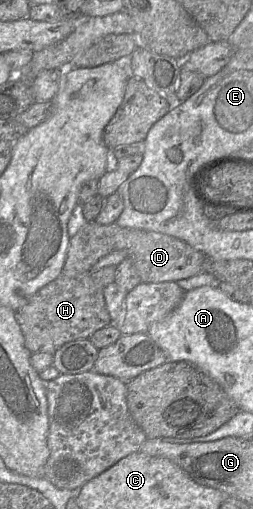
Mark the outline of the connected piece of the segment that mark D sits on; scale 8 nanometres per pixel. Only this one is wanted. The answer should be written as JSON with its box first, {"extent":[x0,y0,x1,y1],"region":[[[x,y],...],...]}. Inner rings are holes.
{"extent":[63,221,207,283],"region":[[[96,221],[87,222],[74,236],[70,237],[63,274],[77,275],[90,272],[102,257],[115,252],[126,251],[144,283],[177,282],[203,273],[203,261],[207,256],[186,242],[153,231],[120,227],[116,222],[100,225]]]}

